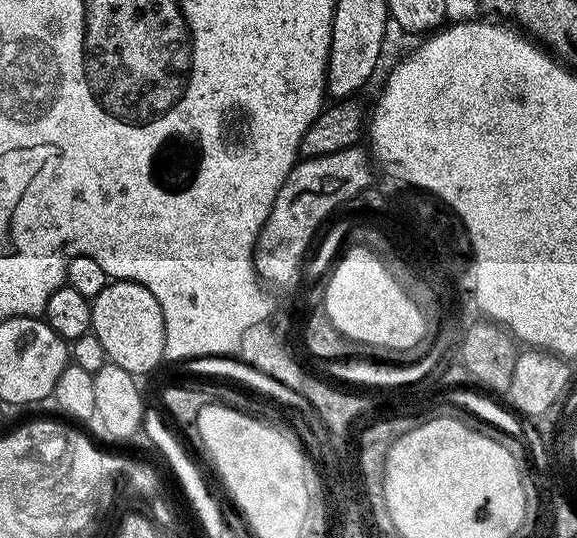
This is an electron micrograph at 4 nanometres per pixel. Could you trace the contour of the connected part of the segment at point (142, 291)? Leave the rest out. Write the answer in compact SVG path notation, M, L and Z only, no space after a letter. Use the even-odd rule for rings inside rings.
M110 280L109 285L103 287L103 291L99 291L97 297L92 298L91 304L93 307L91 311L91 319L93 320L91 332L99 339L99 343L103 343L103 351L107 351L110 365L118 365L123 367L123 371L142 375L141 373L151 372L160 361L166 360L163 307L159 303L159 299L155 299L155 295L151 295L151 291L147 291L147 287L143 287L134 281Z

